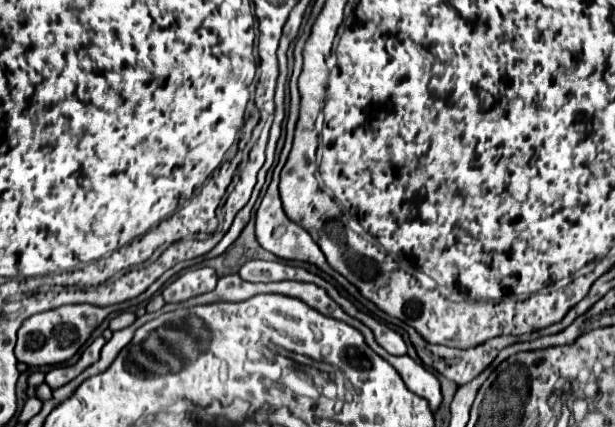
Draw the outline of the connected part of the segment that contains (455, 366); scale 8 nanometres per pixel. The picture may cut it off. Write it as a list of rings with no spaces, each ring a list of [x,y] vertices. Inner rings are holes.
[[[411,330],[411,342],[413,342],[421,362],[427,368],[433,368],[435,372],[443,374],[445,378],[457,382],[459,386],[477,378],[495,360],[495,356],[503,348],[507,348],[505,338],[493,338],[481,346],[469,348],[469,350],[457,350],[457,348],[429,344],[413,330]]]

